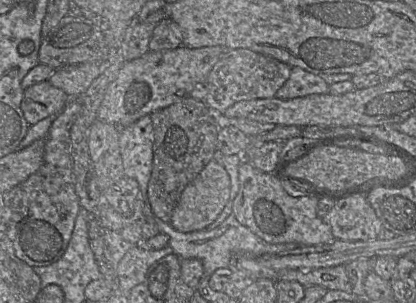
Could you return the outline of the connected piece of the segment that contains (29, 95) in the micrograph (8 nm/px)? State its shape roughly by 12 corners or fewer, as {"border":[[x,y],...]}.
{"border":[[48,80],[23,91],[21,110],[35,125],[58,115],[68,100]]}

